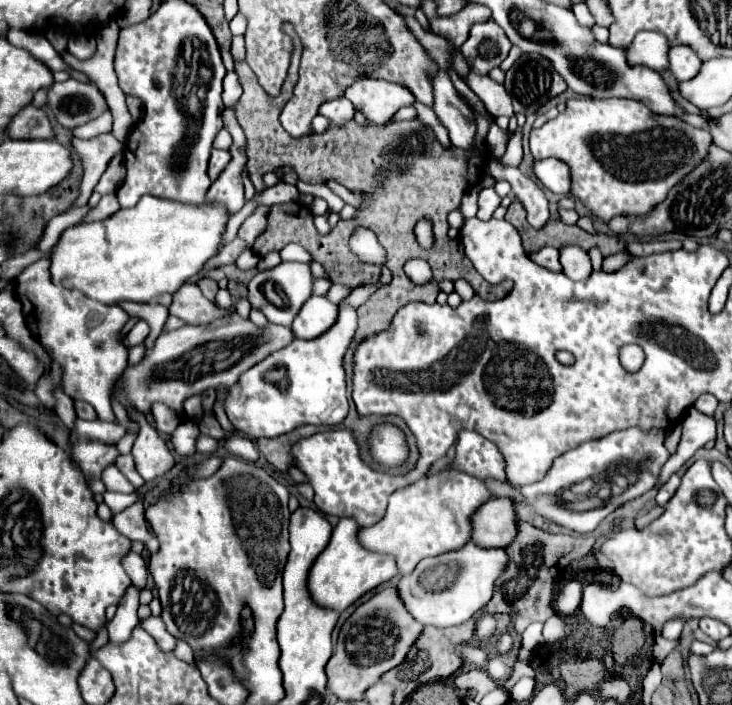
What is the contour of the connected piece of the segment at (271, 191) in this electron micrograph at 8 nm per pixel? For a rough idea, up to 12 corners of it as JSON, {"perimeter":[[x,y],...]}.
{"perimeter":[[277,183],[253,199],[267,207],[297,201],[295,185]]}

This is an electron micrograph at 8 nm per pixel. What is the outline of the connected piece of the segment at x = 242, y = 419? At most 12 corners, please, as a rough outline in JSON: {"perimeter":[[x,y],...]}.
{"perimeter":[[357,309],[297,339],[229,387],[223,409],[251,439],[341,425],[343,357]]}

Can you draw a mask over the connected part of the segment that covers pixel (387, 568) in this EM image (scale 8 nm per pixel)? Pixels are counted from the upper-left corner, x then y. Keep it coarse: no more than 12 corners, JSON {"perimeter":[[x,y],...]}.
{"perimeter":[[345,517],[309,573],[311,597],[345,611],[397,575]]}

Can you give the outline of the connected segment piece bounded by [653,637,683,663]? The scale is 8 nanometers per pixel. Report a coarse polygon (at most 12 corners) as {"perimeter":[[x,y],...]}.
{"perimeter":[[657,637],[653,645],[655,661],[663,661],[679,643]]}

